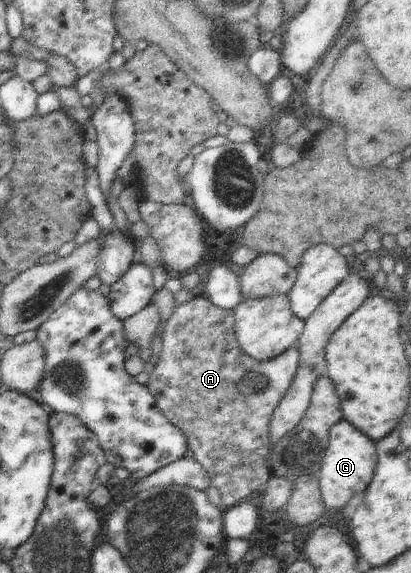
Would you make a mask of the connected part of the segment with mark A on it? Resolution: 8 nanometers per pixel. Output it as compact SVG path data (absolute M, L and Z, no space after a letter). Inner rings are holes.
M196 295L192 301L176 307L166 321L162 332L163 351L160 361L151 371L148 391L153 395L156 407L165 418L175 425L188 440L188 447L221 494L221 509L229 510L248 500L255 491L261 490L270 479L268 455L271 447L269 423L283 397L297 376L300 365L298 344L287 349L273 360L259 362L246 355L237 344L234 331L234 311L215 306L204 295Z

